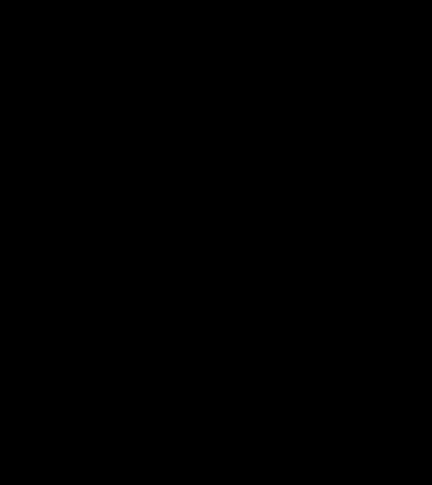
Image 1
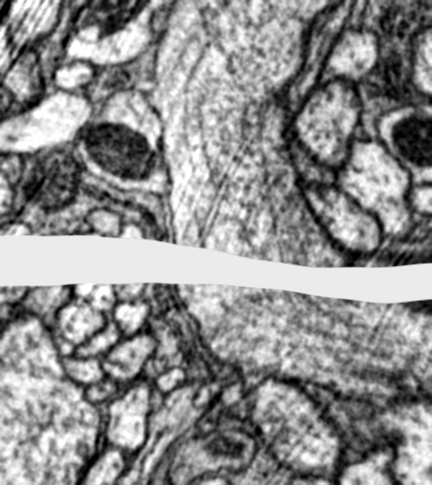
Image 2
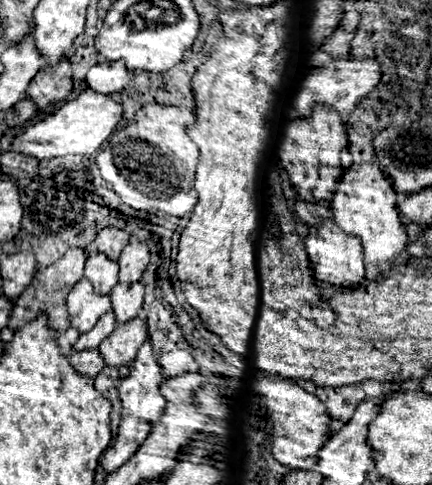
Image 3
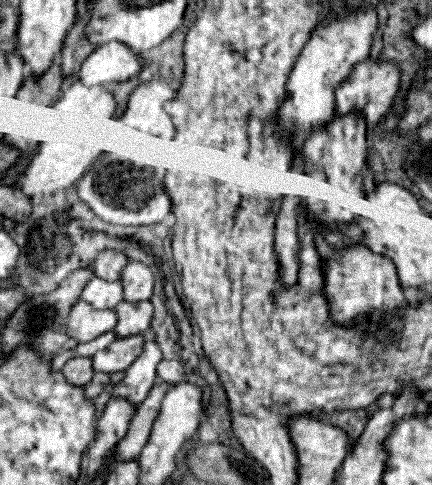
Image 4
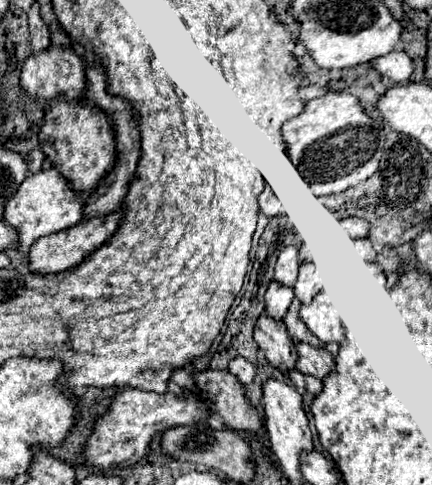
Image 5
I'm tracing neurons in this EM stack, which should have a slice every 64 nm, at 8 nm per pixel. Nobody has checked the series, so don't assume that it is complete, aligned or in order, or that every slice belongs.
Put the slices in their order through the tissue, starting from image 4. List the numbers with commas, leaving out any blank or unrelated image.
4, 3, 2, 5

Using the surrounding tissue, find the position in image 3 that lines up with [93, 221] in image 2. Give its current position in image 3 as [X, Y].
[98, 241]

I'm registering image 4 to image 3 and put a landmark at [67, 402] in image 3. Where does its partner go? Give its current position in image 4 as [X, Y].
[53, 402]

